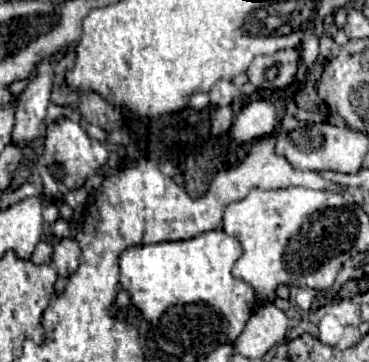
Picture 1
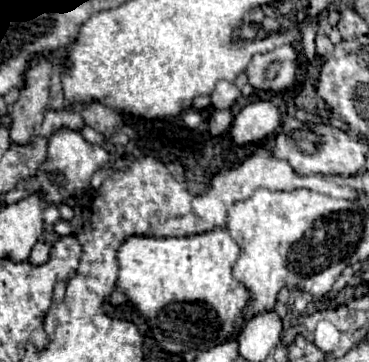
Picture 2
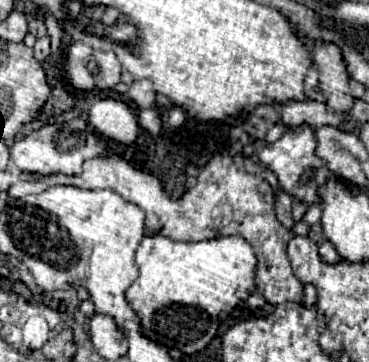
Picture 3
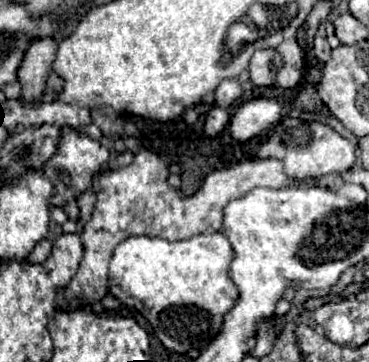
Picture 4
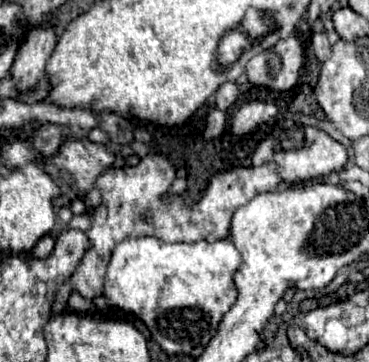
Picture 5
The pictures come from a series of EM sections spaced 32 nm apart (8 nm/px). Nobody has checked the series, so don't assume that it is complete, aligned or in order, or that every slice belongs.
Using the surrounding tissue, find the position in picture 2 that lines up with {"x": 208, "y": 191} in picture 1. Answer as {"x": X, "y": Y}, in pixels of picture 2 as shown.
{"x": 210, "y": 189}

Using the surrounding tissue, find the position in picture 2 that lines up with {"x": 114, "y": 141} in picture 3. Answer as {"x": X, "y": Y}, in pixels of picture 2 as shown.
{"x": 255, "y": 142}

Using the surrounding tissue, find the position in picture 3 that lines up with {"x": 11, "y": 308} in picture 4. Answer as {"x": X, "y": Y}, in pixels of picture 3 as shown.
{"x": 360, "y": 306}

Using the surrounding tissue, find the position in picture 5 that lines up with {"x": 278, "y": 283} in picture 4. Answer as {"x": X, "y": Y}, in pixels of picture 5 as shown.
{"x": 277, "y": 283}

